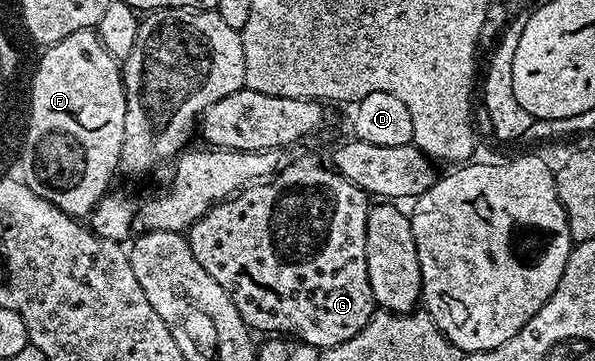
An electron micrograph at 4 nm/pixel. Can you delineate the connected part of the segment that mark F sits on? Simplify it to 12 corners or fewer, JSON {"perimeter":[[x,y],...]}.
{"perimeter":[[92,29],[45,46],[19,174],[82,219],[109,194],[124,72]]}

